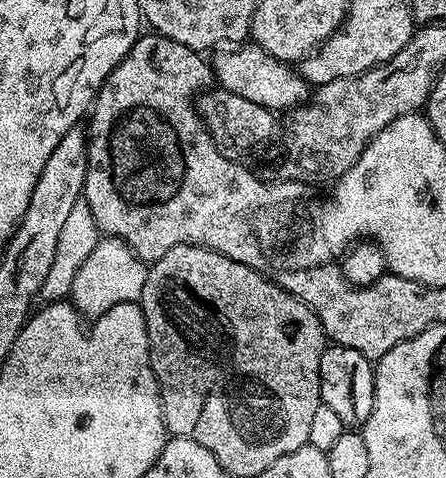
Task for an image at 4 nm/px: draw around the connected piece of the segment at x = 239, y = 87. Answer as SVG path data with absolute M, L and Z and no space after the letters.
M236 45L221 50L211 56L210 66L215 82L223 90L238 93L238 97L246 97L246 101L254 101L273 113L287 112L305 102L310 95L310 85L295 66L270 57L255 45Z

